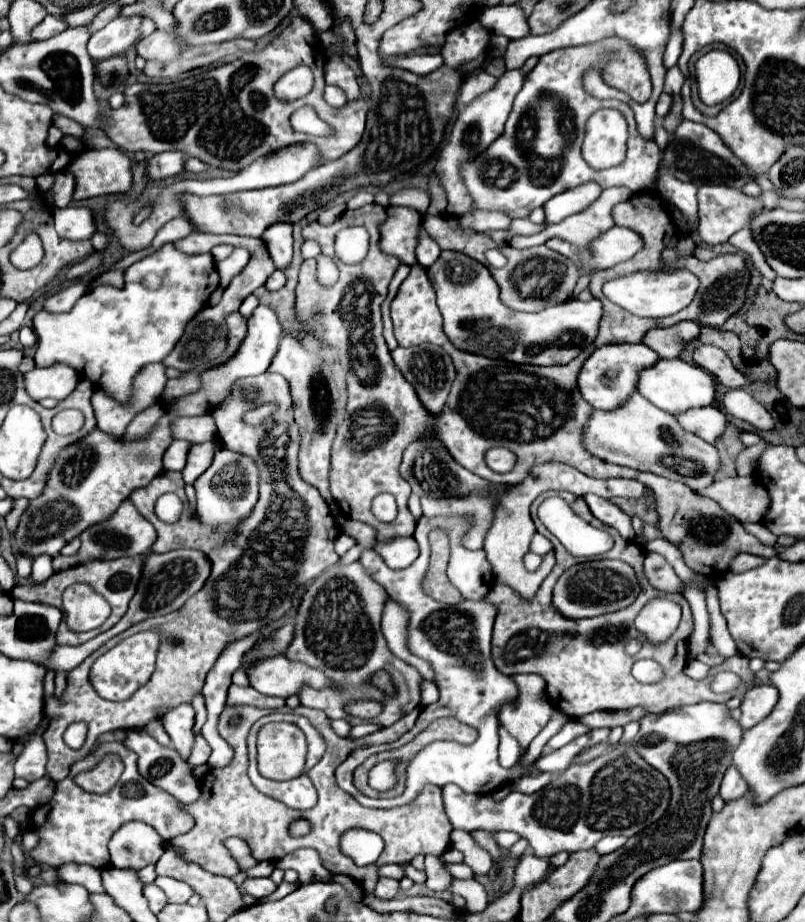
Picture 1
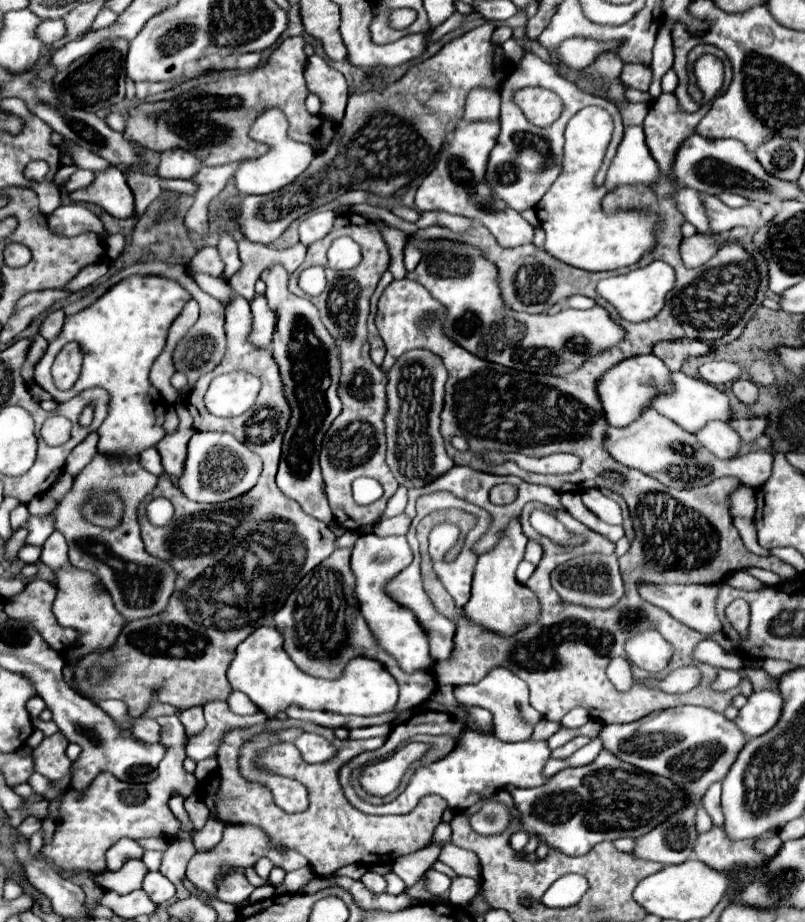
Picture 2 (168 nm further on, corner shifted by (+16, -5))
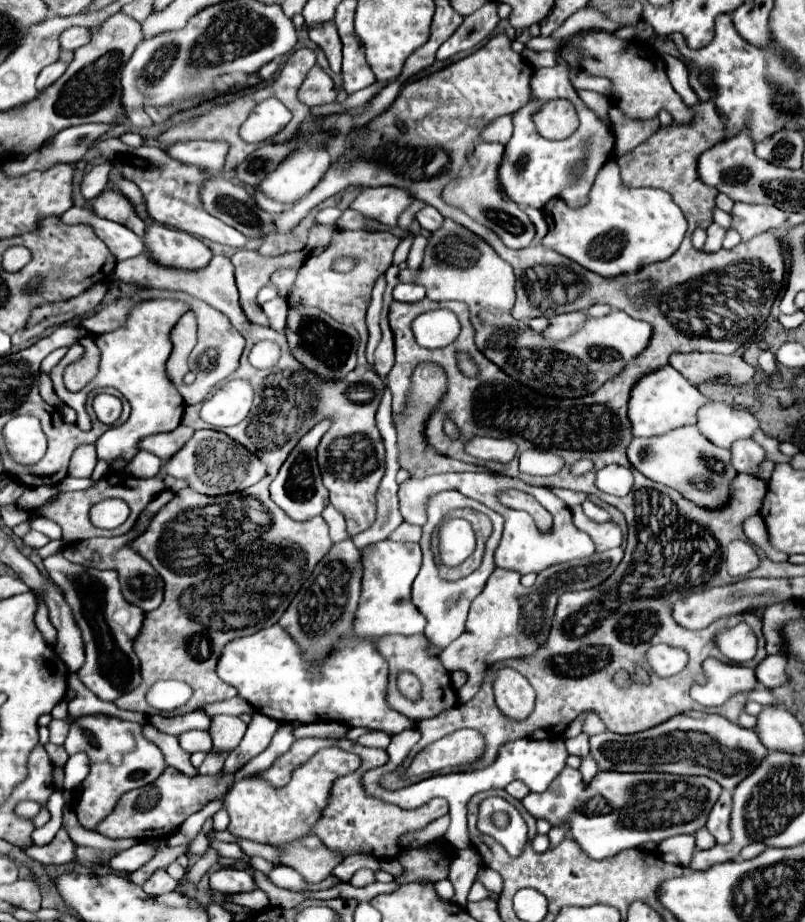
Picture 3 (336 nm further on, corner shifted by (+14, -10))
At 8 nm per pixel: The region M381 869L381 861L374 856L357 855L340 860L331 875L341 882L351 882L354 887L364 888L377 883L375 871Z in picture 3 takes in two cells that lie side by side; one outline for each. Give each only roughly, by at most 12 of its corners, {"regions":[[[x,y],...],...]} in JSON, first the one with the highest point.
{"regions":[[[367,855],[340,860],[331,875],[341,882],[362,868],[374,872],[381,869],[381,861]],[[359,869],[351,877],[354,887],[377,883],[374,871]]]}

